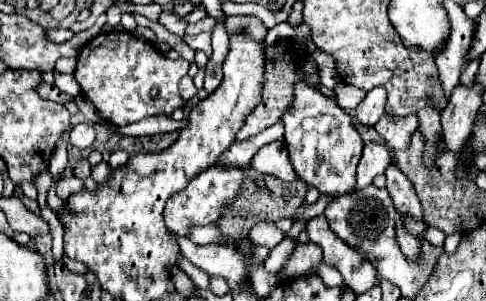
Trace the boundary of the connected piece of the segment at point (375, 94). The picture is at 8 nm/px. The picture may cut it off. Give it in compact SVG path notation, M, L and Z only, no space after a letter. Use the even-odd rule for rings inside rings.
M376 87L366 93L364 101L354 109L356 119L364 125L374 125L382 115L384 115L384 105L386 105L386 89Z

